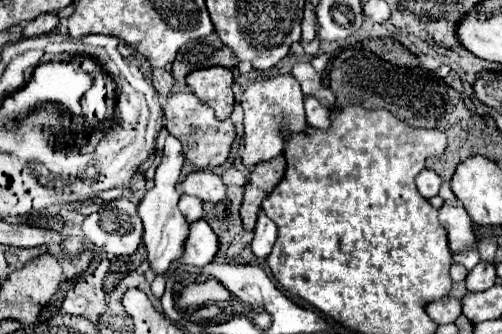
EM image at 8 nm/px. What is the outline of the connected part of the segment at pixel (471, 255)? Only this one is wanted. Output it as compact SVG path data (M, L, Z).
M476 247L466 252L455 252L452 256L456 263L465 266L468 271L472 270L480 261L480 256Z

